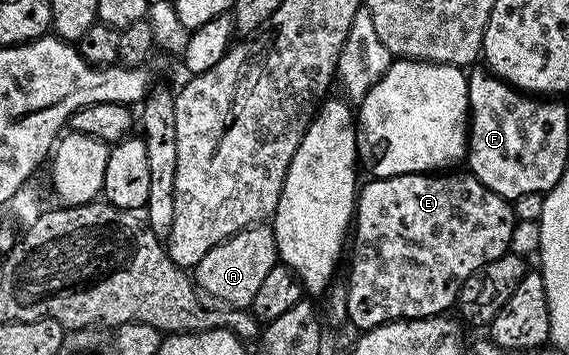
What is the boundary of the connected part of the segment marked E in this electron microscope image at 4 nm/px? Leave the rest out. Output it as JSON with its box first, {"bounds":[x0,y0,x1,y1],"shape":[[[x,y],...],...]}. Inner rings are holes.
{"bounds":[347,173,515,333],"shape":[[[418,173],[416,175],[396,175],[395,177],[391,177],[390,179],[379,179],[376,177],[370,178],[368,181],[369,184],[362,186],[360,190],[358,190],[355,196],[355,218],[351,223],[351,247],[353,243],[353,260],[349,263],[349,279],[347,279],[347,313],[349,314],[348,322],[350,324],[357,326],[356,329],[358,332],[364,333],[370,331],[371,329],[375,329],[379,325],[383,325],[384,323],[393,323],[397,319],[431,319],[434,317],[441,317],[446,314],[445,311],[448,307],[452,308],[457,301],[457,295],[461,292],[461,286],[463,285],[463,281],[467,281],[467,277],[471,277],[471,273],[475,273],[476,271],[481,271],[483,269],[483,265],[487,265],[491,261],[495,261],[499,257],[503,257],[509,251],[509,242],[511,241],[511,233],[513,232],[513,224],[515,222],[515,216],[513,213],[513,205],[512,202],[508,199],[504,199],[499,193],[495,193],[491,189],[487,189],[487,185],[483,185],[479,180],[474,177],[471,173],[464,173],[465,175],[449,175],[453,173]]]}

